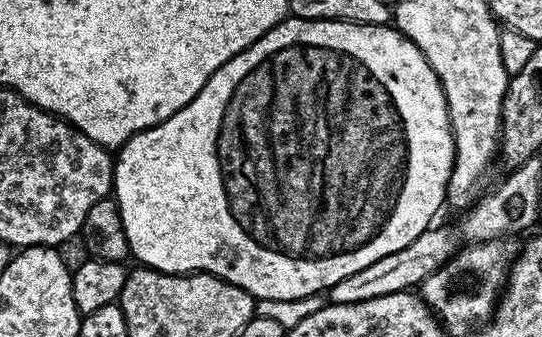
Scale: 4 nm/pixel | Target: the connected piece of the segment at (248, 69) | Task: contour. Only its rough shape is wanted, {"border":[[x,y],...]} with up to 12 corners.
{"border":[[286,18],[121,145],[129,256],[324,293],[446,203],[443,86]]}

